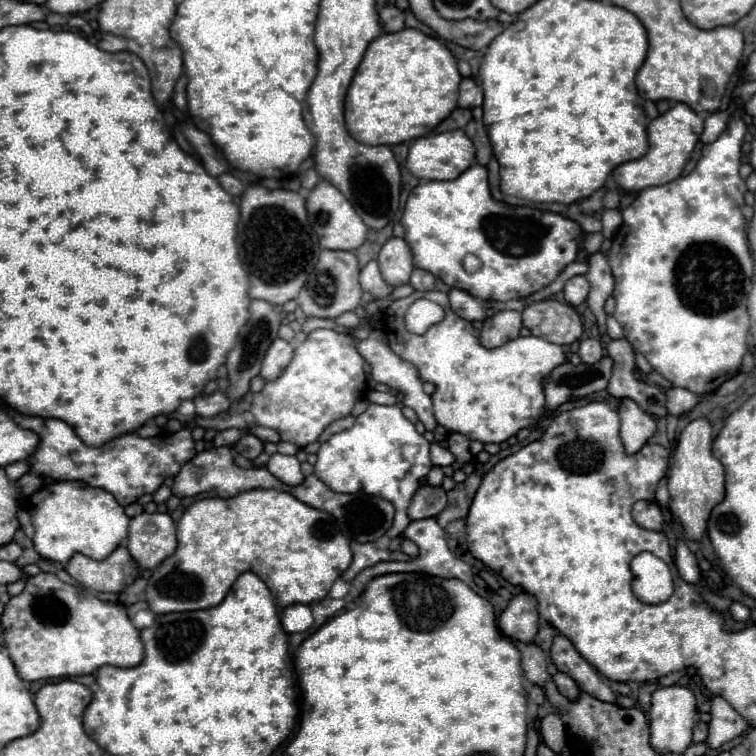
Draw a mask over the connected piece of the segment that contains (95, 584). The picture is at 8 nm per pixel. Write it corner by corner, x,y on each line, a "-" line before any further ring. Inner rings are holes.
120,546
106,560
92,560
84,554
74,554
66,572
94,592
122,592
138,576
138,564
132,560
130,552

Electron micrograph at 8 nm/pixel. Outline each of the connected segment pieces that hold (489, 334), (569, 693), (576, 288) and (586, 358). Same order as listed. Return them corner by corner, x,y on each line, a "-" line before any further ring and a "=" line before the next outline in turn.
502,310
484,320
484,326
480,330
480,344
484,348
496,348
506,344
508,340
514,340
520,336
522,328
522,316
520,312
=
558,672
556,676
554,676
554,682
556,682
556,686
558,686
558,690
560,690
560,694
562,696
566,696
568,700
578,700
578,696
580,696
580,688
578,688
578,684
568,676
568,674
562,674
562,672
=
574,276
574,278
570,278
570,280
566,282
566,286
564,286
564,298
566,298
566,302
572,304
572,306
582,304
582,302
586,300
588,292
590,292
590,284
588,284
586,276
=
584,338
584,340
580,342
578,356
582,358
584,364
596,364
596,362
604,356
602,342
600,342
598,338

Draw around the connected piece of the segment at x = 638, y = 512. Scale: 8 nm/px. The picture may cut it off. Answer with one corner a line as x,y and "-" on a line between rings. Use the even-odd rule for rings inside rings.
638,500
632,506
632,516
642,528
648,528
648,530
660,530
662,528
662,522
664,522
662,510
654,502
656,500

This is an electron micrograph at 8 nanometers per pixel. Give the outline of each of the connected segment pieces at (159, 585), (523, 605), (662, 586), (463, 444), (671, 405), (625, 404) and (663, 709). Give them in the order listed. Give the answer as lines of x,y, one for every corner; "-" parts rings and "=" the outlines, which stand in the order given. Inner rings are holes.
248,490
234,498
206,498
194,502
178,522
178,548
158,568
154,568
148,586
146,600
152,612
188,612
218,606
234,580
242,572
254,572
270,588
280,609
290,604
312,604
328,596
334,580
350,566
352,552
348,540
336,528
334,518
328,512
316,510
296,496
284,490
=
516,594
498,620
500,630
520,642
532,642
538,632
538,602
532,594
=
640,552
630,562
634,574
634,594
644,604
660,604
668,600
674,592
672,574
666,562
662,562
652,552
=
458,432
448,434
448,448
456,456
456,460
462,464
472,460
472,454
468,452
468,444
470,444
470,440
464,434
458,434
=
668,388
666,390
666,406
668,406
668,412
674,414
674,416
680,416
682,412
690,410
692,406
696,406
698,402
698,396
688,392
686,388
=
630,398
620,400
618,416
620,416
620,436
626,446
626,452
636,454
656,432
656,422
650,414
640,410
640,406
=
662,686
652,694
650,706
650,744
656,752
682,754
692,744
692,728
696,722
696,698
686,686

